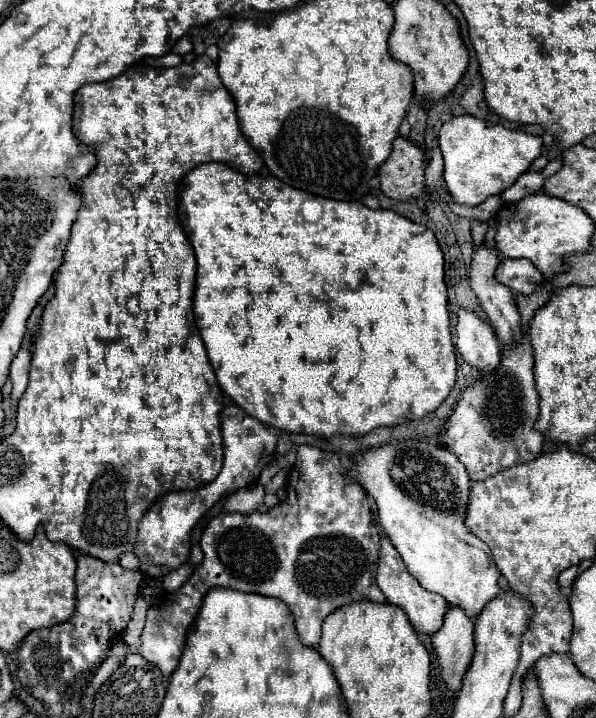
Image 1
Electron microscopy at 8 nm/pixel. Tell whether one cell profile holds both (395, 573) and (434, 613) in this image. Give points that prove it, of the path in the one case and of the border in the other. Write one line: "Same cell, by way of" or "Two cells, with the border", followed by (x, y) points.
Same cell, by way of (399, 584), (416, 599)

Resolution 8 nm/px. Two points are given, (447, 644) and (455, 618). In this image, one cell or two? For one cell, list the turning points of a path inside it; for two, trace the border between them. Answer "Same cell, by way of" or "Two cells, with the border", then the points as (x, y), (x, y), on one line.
Same cell, by way of (455, 631)

